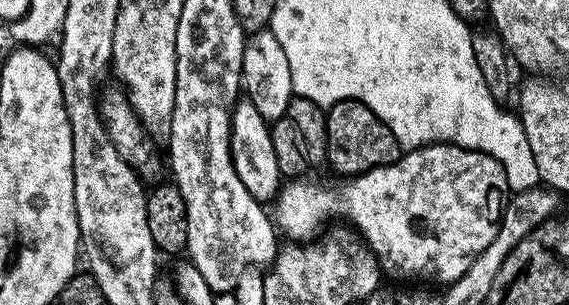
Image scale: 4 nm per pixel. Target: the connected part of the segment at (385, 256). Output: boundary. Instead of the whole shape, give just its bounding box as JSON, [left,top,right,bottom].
[273,143,508,285]

